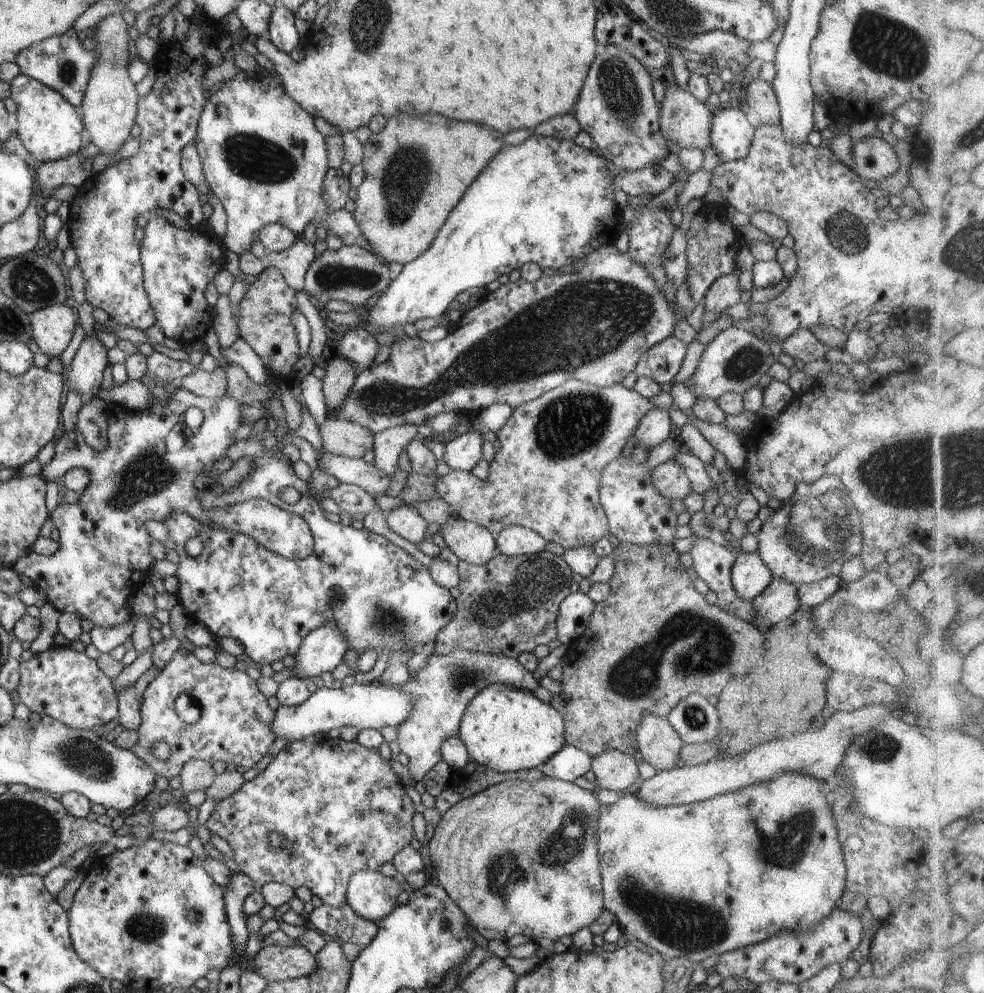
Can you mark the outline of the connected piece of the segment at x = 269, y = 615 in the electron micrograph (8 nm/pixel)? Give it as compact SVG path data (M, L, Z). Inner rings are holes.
M263 419L259 428L265 432L263 446L266 455L262 458L255 457L258 468L238 488L228 492L224 490L222 496L217 497L210 489L201 487L198 500L204 508L211 509L227 504L234 506L237 502L251 498L264 498L277 507L304 518L313 534L314 550L305 559L287 559L267 549L246 533L200 522L185 512L172 511L164 522L169 538L162 547L164 550L174 549L179 554L176 595L187 618L191 622L201 620L214 637L238 639L243 644L245 653L262 666L271 665L285 656L292 658L306 635L326 623L340 624L348 636L350 649L357 649L359 654L374 650L379 658L406 646L418 647L418 651L421 651L422 646L434 644L438 631L450 622L457 609L456 599L450 595L450 591L436 584L427 566L384 536L366 527L354 529L350 525L328 520L320 503L309 493L306 482L296 477L292 465L283 458L281 451L276 452L274 431L268 431L264 427ZM286 486L292 486L301 493L301 499L295 504L287 504L280 499L280 490ZM189 538L200 538L203 542L203 550L196 557L189 556L184 549Z

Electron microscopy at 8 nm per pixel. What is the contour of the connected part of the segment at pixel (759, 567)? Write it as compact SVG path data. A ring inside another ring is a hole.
M741 551L731 568L731 581L744 600L754 600L773 579L769 566L757 552Z

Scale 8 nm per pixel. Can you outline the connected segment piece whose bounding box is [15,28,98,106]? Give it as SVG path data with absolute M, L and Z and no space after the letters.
M74 28L60 36L50 37L42 42L33 44L17 54L15 63L23 75L32 76L34 80L49 85L65 96L74 105L80 106L84 102L85 90L89 86L90 71L97 63L97 53L86 51L80 43Z

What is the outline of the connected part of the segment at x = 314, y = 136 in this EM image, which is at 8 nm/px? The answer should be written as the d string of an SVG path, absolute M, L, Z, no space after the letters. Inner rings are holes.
M242 71L212 90L197 122L194 144L207 185L222 202L226 212L227 231L222 239L226 250L232 250L238 255L250 250L251 244L257 240L259 228L265 224L282 224L298 236L302 235L310 222L314 222L316 227L322 223L327 231L336 233L344 245L356 245L375 254L353 214L344 208L328 210L321 195L324 177L330 169L325 138L317 132L315 118L294 102L273 77L262 76L254 71ZM218 106L228 110L226 116L218 114Z

